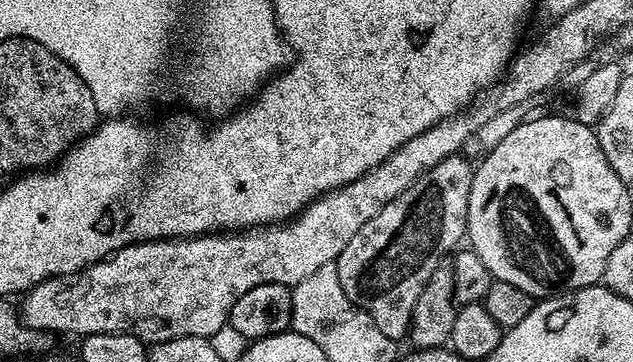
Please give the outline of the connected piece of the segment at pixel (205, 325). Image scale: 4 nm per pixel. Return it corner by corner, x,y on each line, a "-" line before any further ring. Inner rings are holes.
548,36
548,44
533,43
525,52
523,49
498,86
481,92
467,108
430,126
430,130
418,134
418,138
410,138
410,142
398,146
386,162
374,166
354,182
311,200
292,219
259,228
131,244
80,272
51,276
38,282
38,286
23,293
24,305
21,303
18,311
31,328
49,334
65,332
75,338
121,332
154,345
187,336
212,337
220,327
228,324
234,302
242,298
246,290
263,284
293,286
322,266
335,264
350,238
354,238
386,202
398,198
406,186
442,158
457,155
467,136
481,129
499,111
525,101
530,94
555,89
560,73
592,51
588,44
576,48
576,44
560,40
560,36
556,36
556,44
552,44
552,36

